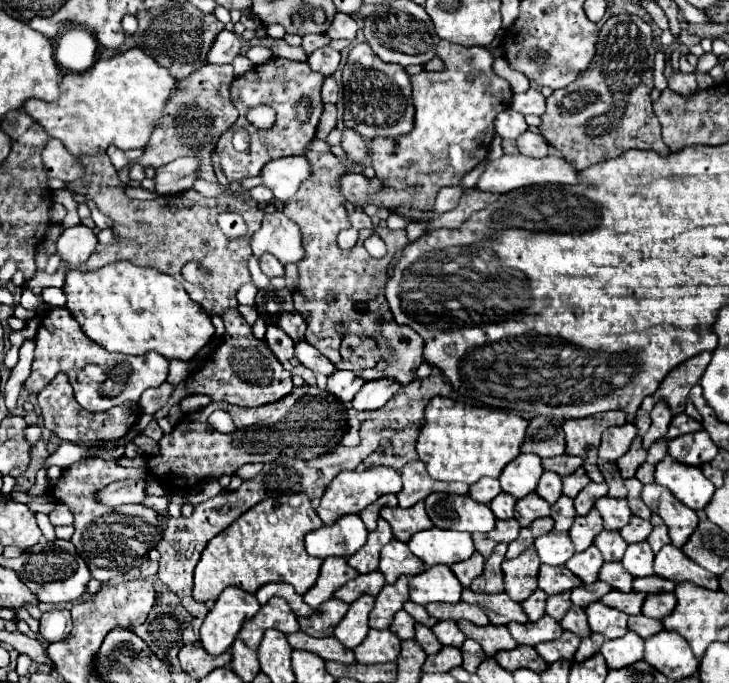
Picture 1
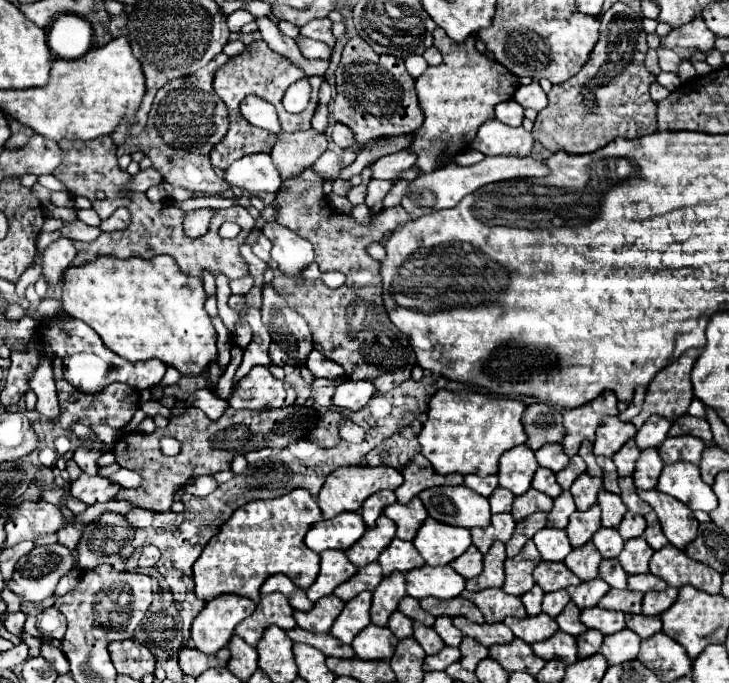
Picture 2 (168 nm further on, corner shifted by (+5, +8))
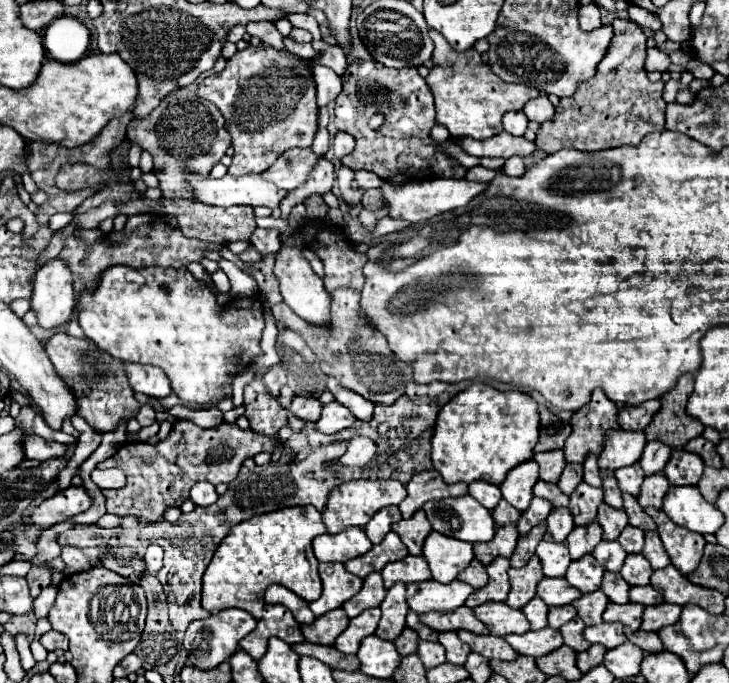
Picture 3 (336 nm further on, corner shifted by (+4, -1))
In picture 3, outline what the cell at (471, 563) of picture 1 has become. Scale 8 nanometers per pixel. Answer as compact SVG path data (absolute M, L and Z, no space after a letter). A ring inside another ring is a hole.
M476 558L470 562L470 566L466 570L462 570L462 574L458 574L458 580L470 584L474 590L482 588L488 582L488 574L486 574L486 566L480 564Z

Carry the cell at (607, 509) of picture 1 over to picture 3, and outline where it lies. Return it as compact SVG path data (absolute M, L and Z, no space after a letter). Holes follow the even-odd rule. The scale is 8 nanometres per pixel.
M608 504L600 506L596 520L598 520L598 524L604 530L602 540L616 540L620 536L620 532L624 530L624 526L628 524L626 512L624 510L616 510L616 508L608 506Z

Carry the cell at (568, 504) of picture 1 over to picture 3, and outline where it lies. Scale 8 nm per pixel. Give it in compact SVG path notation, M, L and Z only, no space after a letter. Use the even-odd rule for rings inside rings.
M554 508L546 518L546 522L548 522L548 530L544 534L544 540L552 540L552 542L564 542L574 528L574 518L568 508Z

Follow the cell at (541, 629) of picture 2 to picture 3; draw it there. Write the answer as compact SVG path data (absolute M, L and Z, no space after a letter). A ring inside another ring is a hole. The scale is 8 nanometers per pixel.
M546 626L538 632L526 632L526 634L508 634L506 642L518 650L518 654L540 658L550 654L552 650L562 646L562 636L558 630Z

